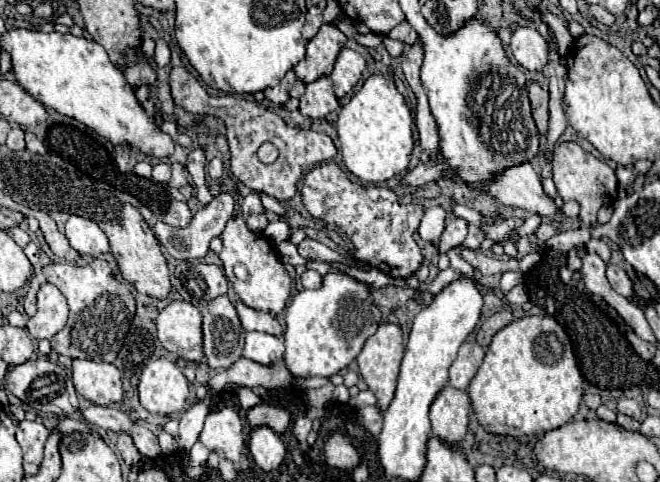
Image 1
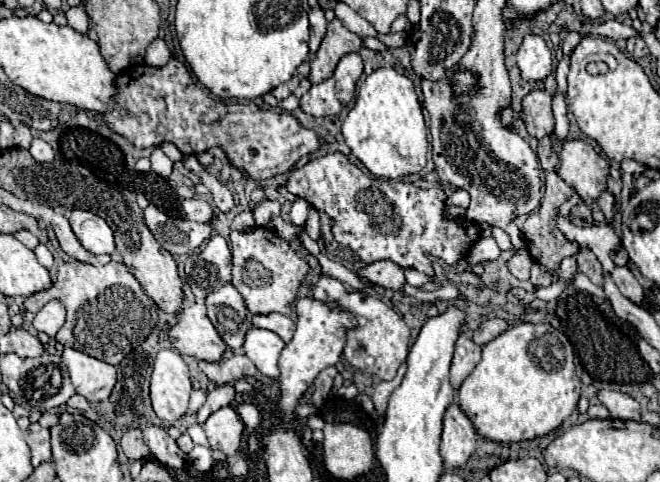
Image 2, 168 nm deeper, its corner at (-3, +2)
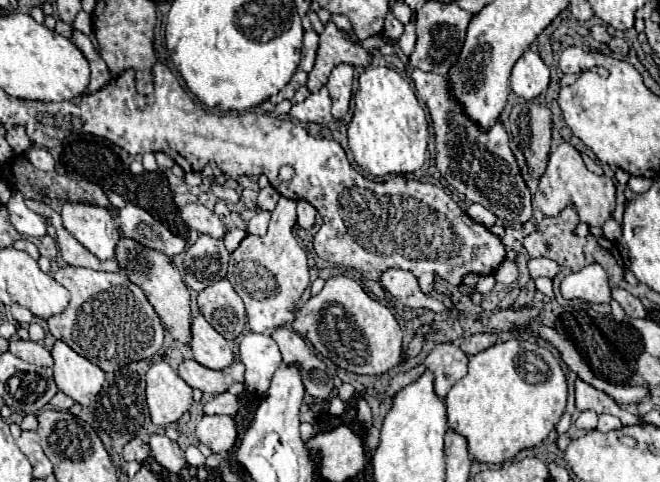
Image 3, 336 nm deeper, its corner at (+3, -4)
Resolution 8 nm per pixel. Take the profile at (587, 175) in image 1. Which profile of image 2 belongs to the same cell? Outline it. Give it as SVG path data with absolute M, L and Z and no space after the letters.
M565 141L555 171L585 201L595 201L607 189L609 163L587 141Z

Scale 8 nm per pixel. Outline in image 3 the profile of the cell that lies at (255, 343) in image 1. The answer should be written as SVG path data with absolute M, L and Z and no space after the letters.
M247 333L239 343L239 353L245 365L245 389L249 393L265 393L273 373L283 363L277 343L267 333Z

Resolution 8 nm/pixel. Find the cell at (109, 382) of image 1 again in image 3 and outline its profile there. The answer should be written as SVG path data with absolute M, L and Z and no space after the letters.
M55 341L51 355L55 359L53 377L61 393L77 401L79 405L89 405L93 397L101 391L105 383L105 373L93 365L89 359L77 355L67 343Z

